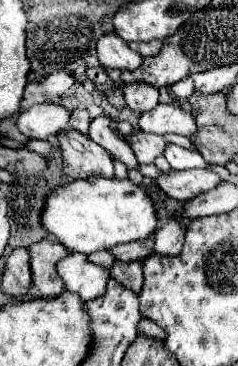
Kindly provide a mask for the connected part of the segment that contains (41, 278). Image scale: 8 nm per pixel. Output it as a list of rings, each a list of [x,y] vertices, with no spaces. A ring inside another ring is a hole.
[[[44,239],[30,247],[32,279],[38,289],[38,297],[60,297],[66,291],[64,281],[56,273],[56,263],[66,255],[70,255],[70,251],[52,239]]]

